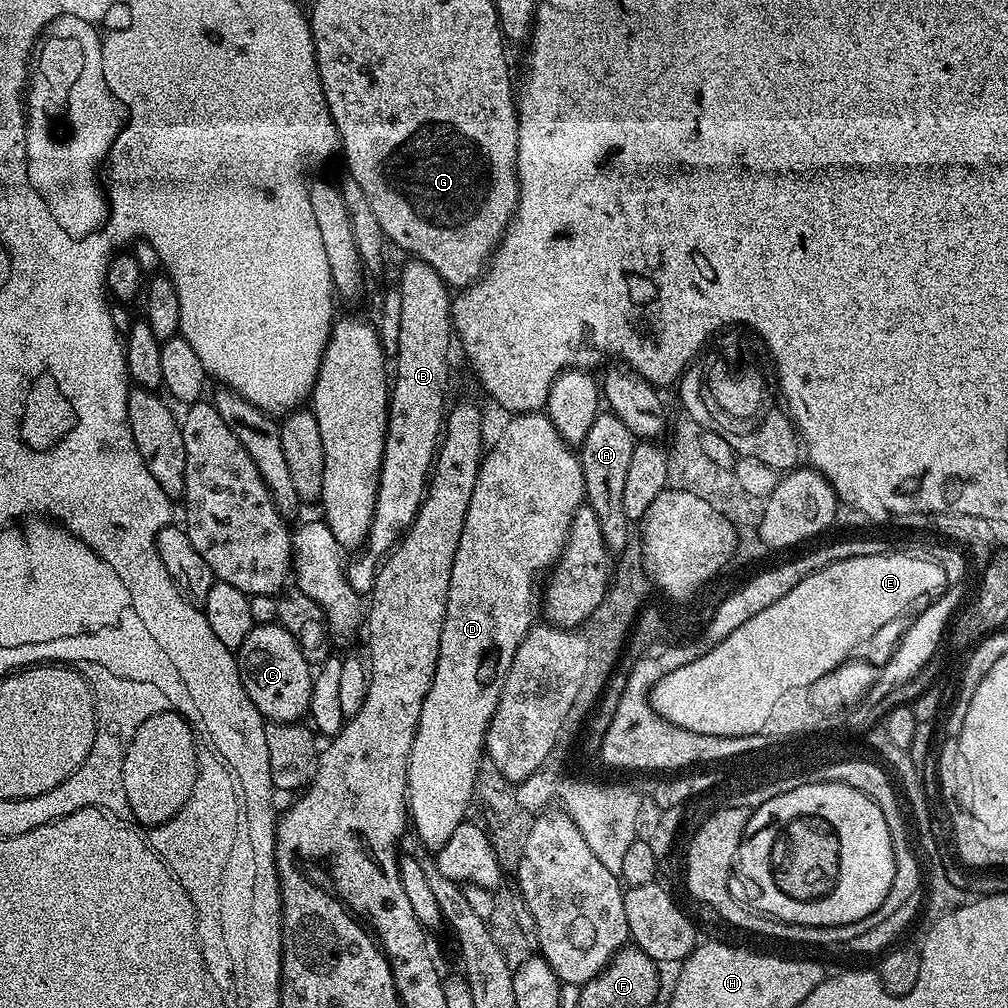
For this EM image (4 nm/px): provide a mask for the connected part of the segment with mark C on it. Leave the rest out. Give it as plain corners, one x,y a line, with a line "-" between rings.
277,622
255,625
250,634
246,634
246,642
242,642
242,646
235,649
234,655
238,674
242,678
242,686
246,694
250,694
250,702
254,702
256,709
264,715
265,721
291,724
299,721
300,715
303,717
307,713
314,672
302,650
298,650
294,638
290,638
290,634
281,624

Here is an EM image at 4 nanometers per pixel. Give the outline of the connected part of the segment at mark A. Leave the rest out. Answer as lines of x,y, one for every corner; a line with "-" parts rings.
604,410
594,418
594,424
578,446
584,479
584,499
587,507
594,510
598,526
602,526
602,538
612,554
623,552
630,543
630,521
626,510
622,510
622,493
626,486
626,474
630,470
630,458
637,443
637,437
633,436
630,430
626,430
626,422
622,422
622,418
618,418
612,411

